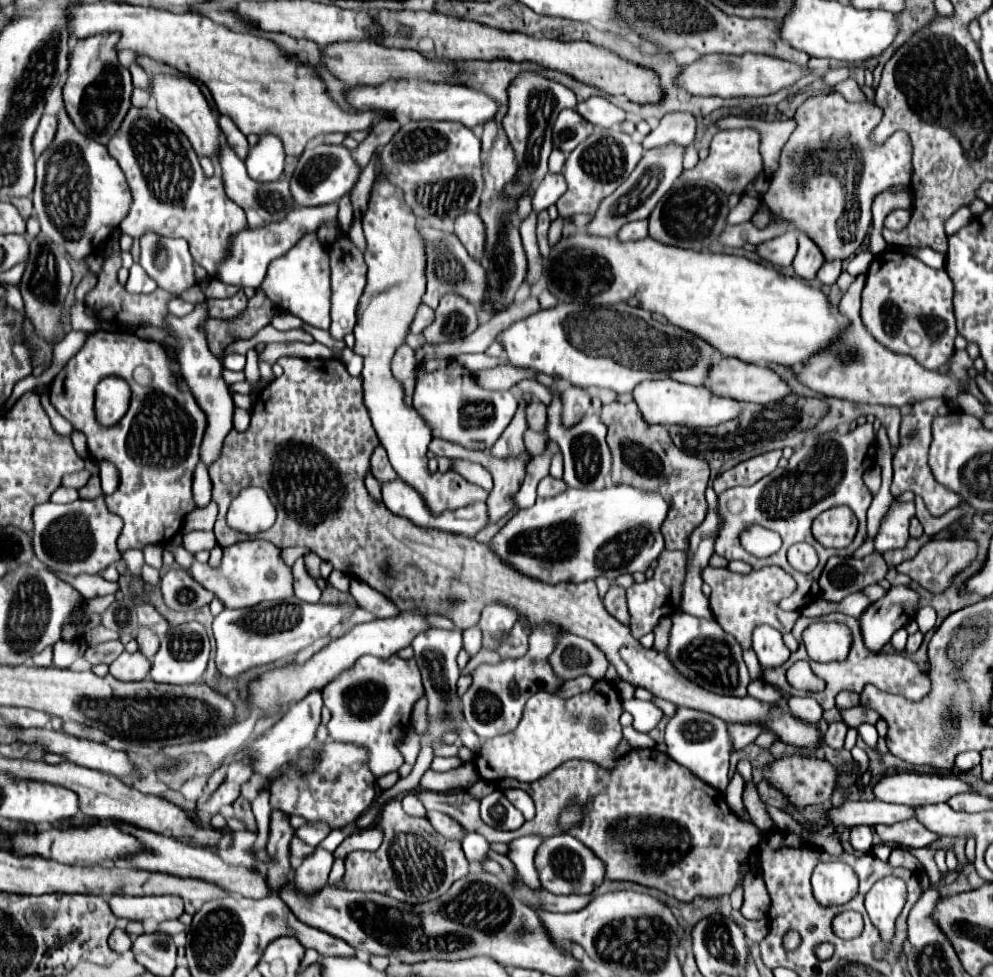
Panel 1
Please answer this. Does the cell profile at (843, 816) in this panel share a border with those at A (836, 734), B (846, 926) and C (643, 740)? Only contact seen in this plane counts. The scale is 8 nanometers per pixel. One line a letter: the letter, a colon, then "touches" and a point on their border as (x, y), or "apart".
A: apart
B: apart
C: apart

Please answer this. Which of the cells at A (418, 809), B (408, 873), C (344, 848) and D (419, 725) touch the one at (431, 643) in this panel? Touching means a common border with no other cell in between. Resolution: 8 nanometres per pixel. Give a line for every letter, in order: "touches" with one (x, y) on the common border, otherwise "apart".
A: touches (406, 792)
B: touches (380, 808)
C: touches (365, 827)
D: touches (426, 715)

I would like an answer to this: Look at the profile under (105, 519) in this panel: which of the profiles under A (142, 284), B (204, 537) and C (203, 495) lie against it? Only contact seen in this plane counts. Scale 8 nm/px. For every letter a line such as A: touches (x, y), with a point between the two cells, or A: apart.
A: apart
B: apart
C: apart

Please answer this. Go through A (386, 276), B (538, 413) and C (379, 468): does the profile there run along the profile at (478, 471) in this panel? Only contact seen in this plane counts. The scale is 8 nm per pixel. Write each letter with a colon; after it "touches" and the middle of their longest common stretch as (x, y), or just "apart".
A: touches (470, 481)
B: apart
C: apart

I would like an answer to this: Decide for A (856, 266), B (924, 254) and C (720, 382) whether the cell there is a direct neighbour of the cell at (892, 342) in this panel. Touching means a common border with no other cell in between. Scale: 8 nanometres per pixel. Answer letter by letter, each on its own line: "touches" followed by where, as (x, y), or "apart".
A: touches (870, 264)
B: touches (927, 264)
C: apart

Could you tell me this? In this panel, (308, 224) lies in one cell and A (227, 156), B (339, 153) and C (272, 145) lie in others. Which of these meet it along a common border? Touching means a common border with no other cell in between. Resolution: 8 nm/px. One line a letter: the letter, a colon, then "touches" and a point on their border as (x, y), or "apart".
A: touches (271, 222)
B: touches (317, 205)
C: apart

